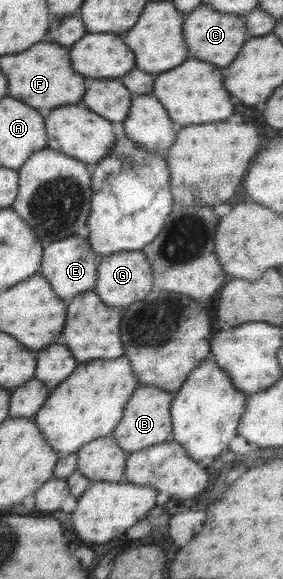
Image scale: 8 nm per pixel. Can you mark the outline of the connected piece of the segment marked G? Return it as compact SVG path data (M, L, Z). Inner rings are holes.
M120 252L101 258L97 268L97 279L94 292L104 304L112 308L124 309L129 304L144 299L154 288L154 277L151 265L144 252Z

